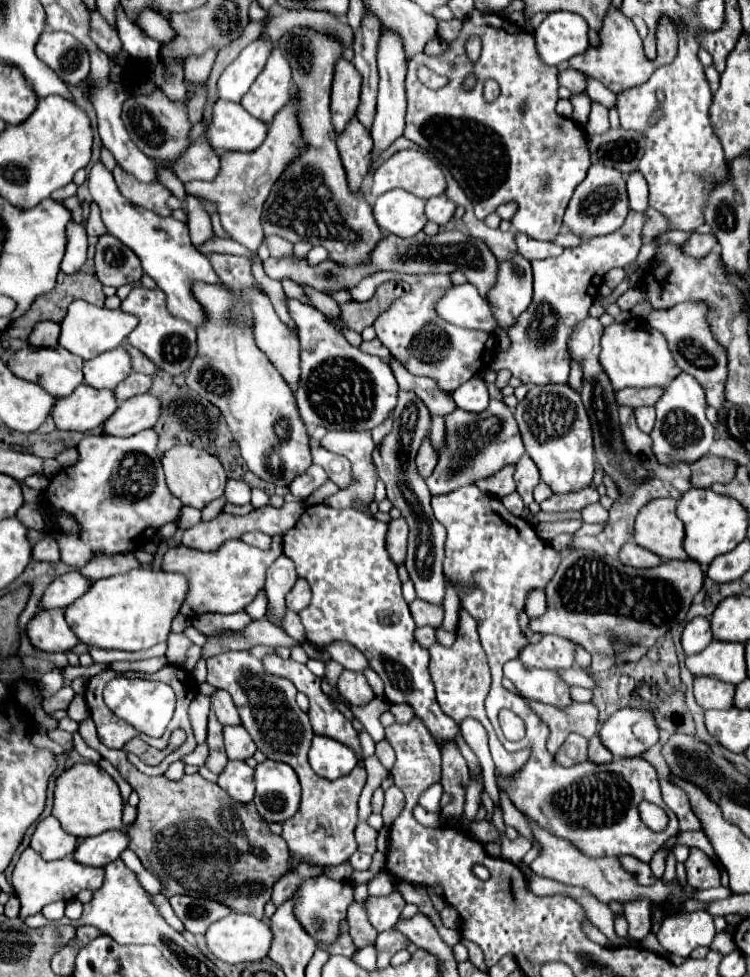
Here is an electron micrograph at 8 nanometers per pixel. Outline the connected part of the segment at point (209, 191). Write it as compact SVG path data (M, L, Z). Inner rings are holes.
M292 90L288 104L268 124L268 136L260 148L256 148L254 152L248 152L248 154L224 152L222 154L222 170L216 176L216 182L190 180L184 184L188 194L214 200L218 204L218 214L220 214L224 230L230 234L232 240L244 244L254 254L258 253L262 236L264 236L262 226L260 226L262 204L268 198L274 182L284 174L284 170L294 160L300 158L302 150L306 148L306 142L302 138L302 128L298 122L298 114L300 114L300 98L298 98L298 90Z

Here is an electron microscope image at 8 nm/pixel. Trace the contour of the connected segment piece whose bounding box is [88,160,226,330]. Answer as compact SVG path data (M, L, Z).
M100 160L92 166L92 170L88 174L88 184L90 184L90 194L92 194L94 202L102 210L104 226L108 228L108 232L112 236L116 236L122 244L126 244L128 248L132 248L138 254L144 272L166 294L170 314L174 318L186 320L196 330L202 328L206 324L208 316L204 314L204 308L200 306L200 302L192 296L192 284L196 280L204 282L204 284L218 284L218 286L226 286L226 284L212 270L208 256L202 254L200 250L196 250L196 246L190 242L188 226L180 220L174 220L172 216L160 216L160 214L154 214L146 208L140 208L140 206L128 202L122 196L122 192L118 190L112 172Z

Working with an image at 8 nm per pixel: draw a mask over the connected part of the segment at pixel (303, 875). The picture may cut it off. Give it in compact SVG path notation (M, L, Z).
M304 864L298 866L298 868L294 868L294 870L288 870L288 872L274 884L272 902L278 906L280 902L292 898L294 892L298 890L298 886L300 886L304 880L308 880L308 878L312 878L312 876L316 876L316 874L322 874L322 872L324 872L324 870L316 870L316 868L304 866Z

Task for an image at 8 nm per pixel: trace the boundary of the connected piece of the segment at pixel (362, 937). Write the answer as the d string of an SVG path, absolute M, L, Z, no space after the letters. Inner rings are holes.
M358 902L350 904L350 908L348 908L348 924L350 924L350 936L352 936L354 944L356 944L356 948L364 948L368 944L374 944L378 932L368 922L368 916L364 916L362 904L358 904Z

